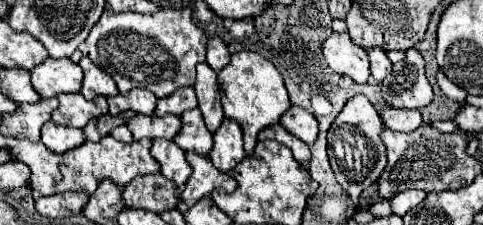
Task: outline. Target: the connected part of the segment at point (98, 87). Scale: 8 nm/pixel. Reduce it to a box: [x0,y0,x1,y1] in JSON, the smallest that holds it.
[78,57,118,99]

